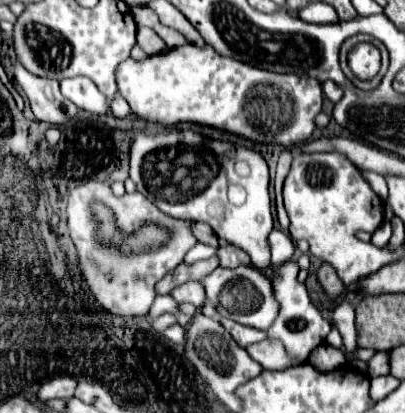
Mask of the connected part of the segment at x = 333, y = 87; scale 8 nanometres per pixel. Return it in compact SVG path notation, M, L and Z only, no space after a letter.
M333 80L323 82L323 92L325 92L325 96L327 96L331 102L339 102L341 96L343 96L343 88L341 88L337 82L333 82Z

